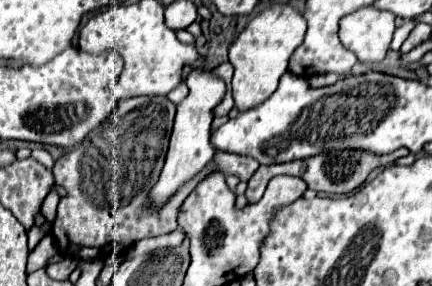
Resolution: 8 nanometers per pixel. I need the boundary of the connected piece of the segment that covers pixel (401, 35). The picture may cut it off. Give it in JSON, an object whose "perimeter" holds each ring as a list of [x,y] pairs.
{"perimeter":[[[408,19],[408,21],[404,21],[404,25],[402,25],[402,27],[398,27],[398,29],[396,29],[394,39],[392,39],[392,49],[394,49],[394,51],[398,51],[398,49],[400,49],[400,45],[406,41],[406,37],[408,37],[408,35],[410,35],[410,31],[414,29],[414,25],[416,25],[416,21],[414,21],[414,19]]]}

